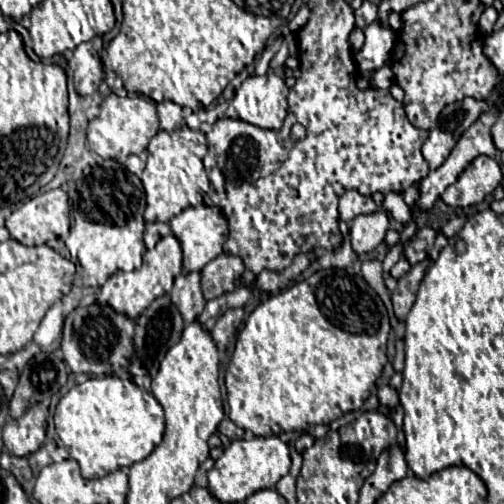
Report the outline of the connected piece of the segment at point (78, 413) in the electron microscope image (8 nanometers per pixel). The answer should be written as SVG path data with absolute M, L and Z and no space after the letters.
M94 377L72 387L58 401L53 420L54 426L47 426L44 442L53 441L67 450L67 459L74 457L80 463L82 477L86 479L98 479L142 461L164 435L164 411L154 395L118 377Z

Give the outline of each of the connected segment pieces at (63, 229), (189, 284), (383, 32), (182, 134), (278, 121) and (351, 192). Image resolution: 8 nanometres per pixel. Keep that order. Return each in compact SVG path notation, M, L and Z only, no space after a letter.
M52 189L46 191L42 195L36 195L34 199L30 199L28 203L24 203L20 209L16 209L8 219L6 219L6 229L10 231L10 237L20 241L22 245L46 245L50 243L50 247L58 253L62 253L64 257L68 257L68 249L64 247L64 239L69 236L70 232L70 203L68 203L68 195L62 189Z
M198 271L182 273L182 275L178 275L174 279L172 301L178 307L178 311L182 313L182 317L184 317L186 323L190 323L198 315L202 315L202 311L206 307L206 299L202 295L200 273Z
M370 23L368 27L364 27L364 35L364 47L356 53L354 59L362 73L372 73L390 59L396 35L392 29L384 29L380 23Z
M187 126L178 131L158 131L158 135L148 145L148 161L142 173L142 185L146 191L146 221L164 221L168 223L188 205L203 203L204 193L210 188L207 172L202 167L202 157L206 155L208 147L206 137L200 131Z
M274 73L264 77L250 75L236 91L226 115L262 129L280 129L288 109L286 97L288 87L282 77Z
M348 189L340 197L340 219L350 223L356 215L370 215L372 211L378 211L378 205L372 201L372 197L360 195L356 189Z

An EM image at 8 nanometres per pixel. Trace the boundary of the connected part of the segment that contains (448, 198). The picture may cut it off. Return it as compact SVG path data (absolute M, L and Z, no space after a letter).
M480 155L464 169L458 181L444 191L442 201L450 207L476 205L486 195L494 193L500 181L502 181L500 165L492 157Z

